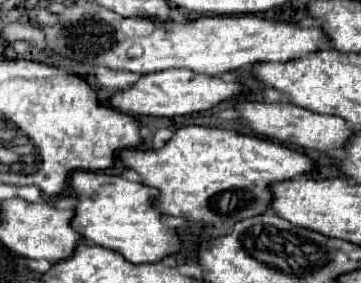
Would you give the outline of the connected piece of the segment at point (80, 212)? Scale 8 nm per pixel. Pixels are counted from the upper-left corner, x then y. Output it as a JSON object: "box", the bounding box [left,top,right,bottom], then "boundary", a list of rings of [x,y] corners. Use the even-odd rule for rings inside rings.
{"box":[69,170,179,264],"boundary":[[[77,170],[69,178],[69,190],[75,194],[75,216],[71,218],[71,228],[81,232],[81,240],[87,244],[95,244],[101,248],[109,248],[113,252],[121,252],[121,256],[133,264],[145,264],[145,262],[157,262],[165,256],[171,256],[179,250],[179,238],[175,232],[171,232],[167,226],[161,224],[161,214],[151,206],[151,196],[157,192],[153,188],[147,188],[141,182],[140,176],[133,170],[126,170],[129,180],[123,176],[109,176],[103,172],[83,172]]]}

